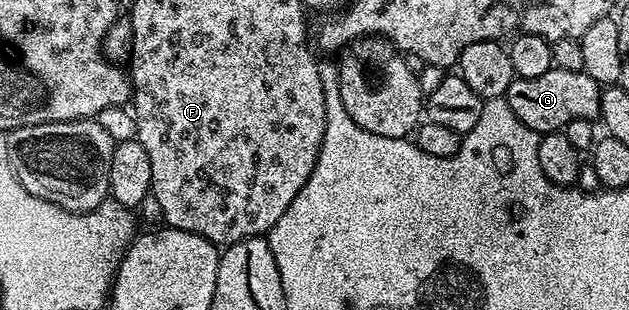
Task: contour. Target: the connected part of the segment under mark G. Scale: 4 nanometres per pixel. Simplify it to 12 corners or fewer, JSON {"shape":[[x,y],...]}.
{"shape":[[581,71],[517,77],[505,101],[539,135],[596,122],[602,86]]}

